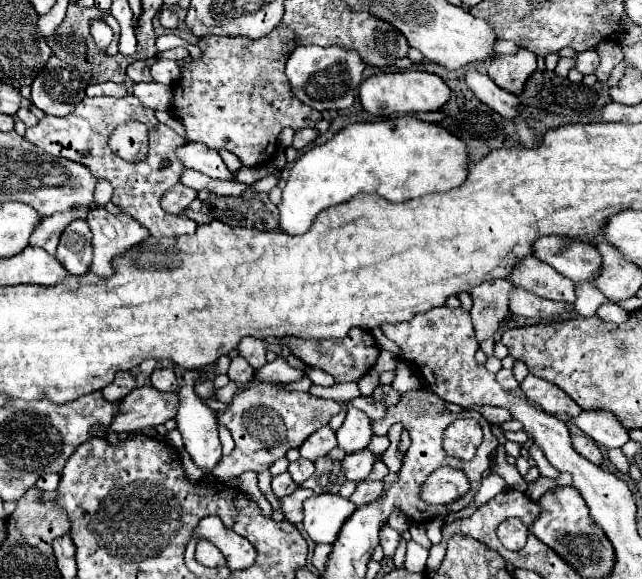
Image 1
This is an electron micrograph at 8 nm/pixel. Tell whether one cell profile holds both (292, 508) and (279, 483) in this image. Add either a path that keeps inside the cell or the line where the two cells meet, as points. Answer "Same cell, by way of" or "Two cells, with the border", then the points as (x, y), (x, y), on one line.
Two cells, with the border (280, 500), (283, 497), (291, 495), (293, 491), (296, 491), (298, 489), (299, 485)

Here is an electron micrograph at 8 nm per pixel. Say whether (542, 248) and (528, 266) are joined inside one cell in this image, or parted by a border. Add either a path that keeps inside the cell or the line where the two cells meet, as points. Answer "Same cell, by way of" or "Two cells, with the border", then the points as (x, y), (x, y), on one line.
Two cells, with the border (533, 254), (537, 259), (548, 263), (559, 271), (561, 275), (568, 277), (576, 284)

